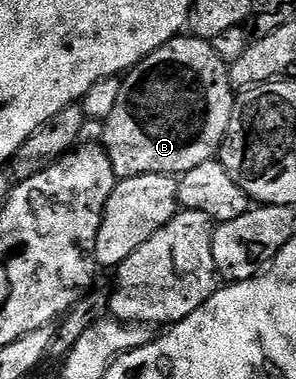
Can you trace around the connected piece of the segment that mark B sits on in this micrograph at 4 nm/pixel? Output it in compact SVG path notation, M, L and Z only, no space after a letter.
M183 33L176 39L168 40L163 47L156 49L148 57L144 57L135 67L125 72L122 79L120 97L116 97L116 106L112 113L105 119L105 127L101 137L101 146L106 148L108 157L112 161L112 169L119 180L140 177L141 174L166 174L180 177L185 171L196 169L196 165L204 165L204 161L215 158L222 150L222 143L226 139L226 130L234 112L236 88L230 83L230 69L224 60L216 53L213 42L196 39L189 33Z

